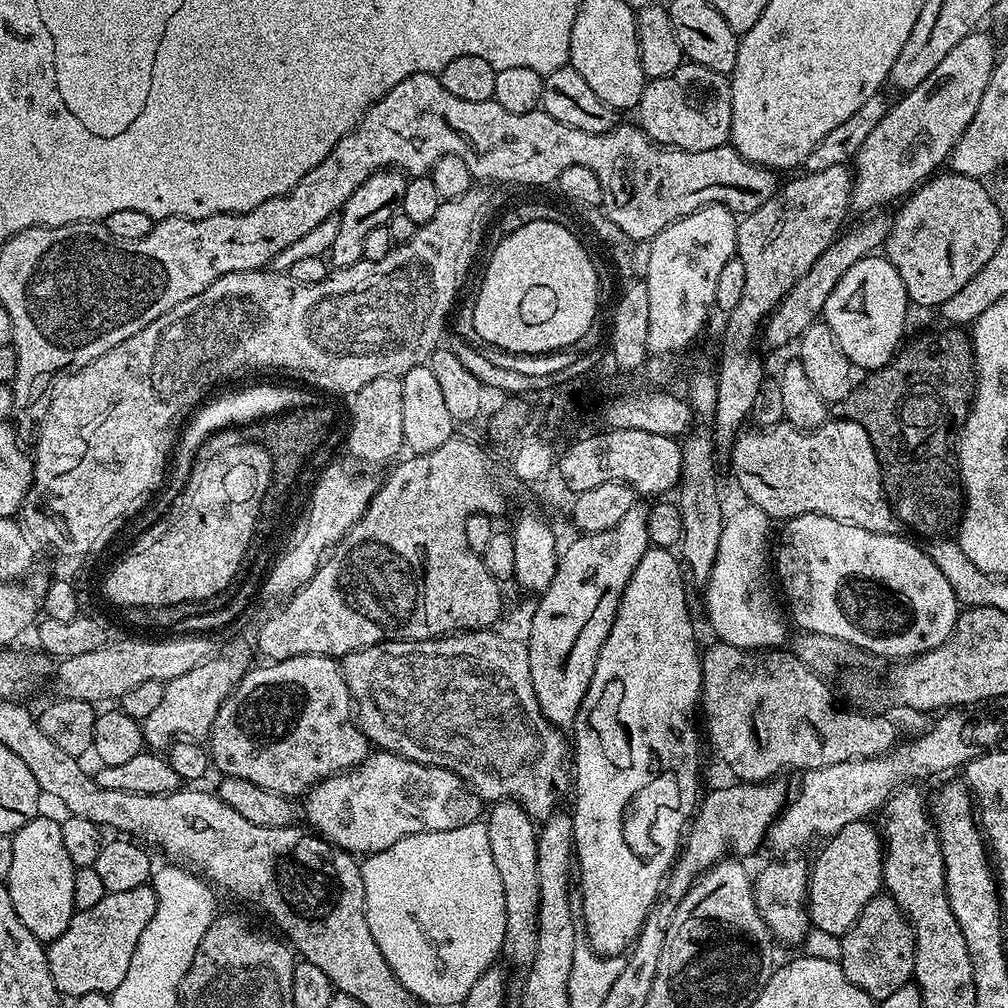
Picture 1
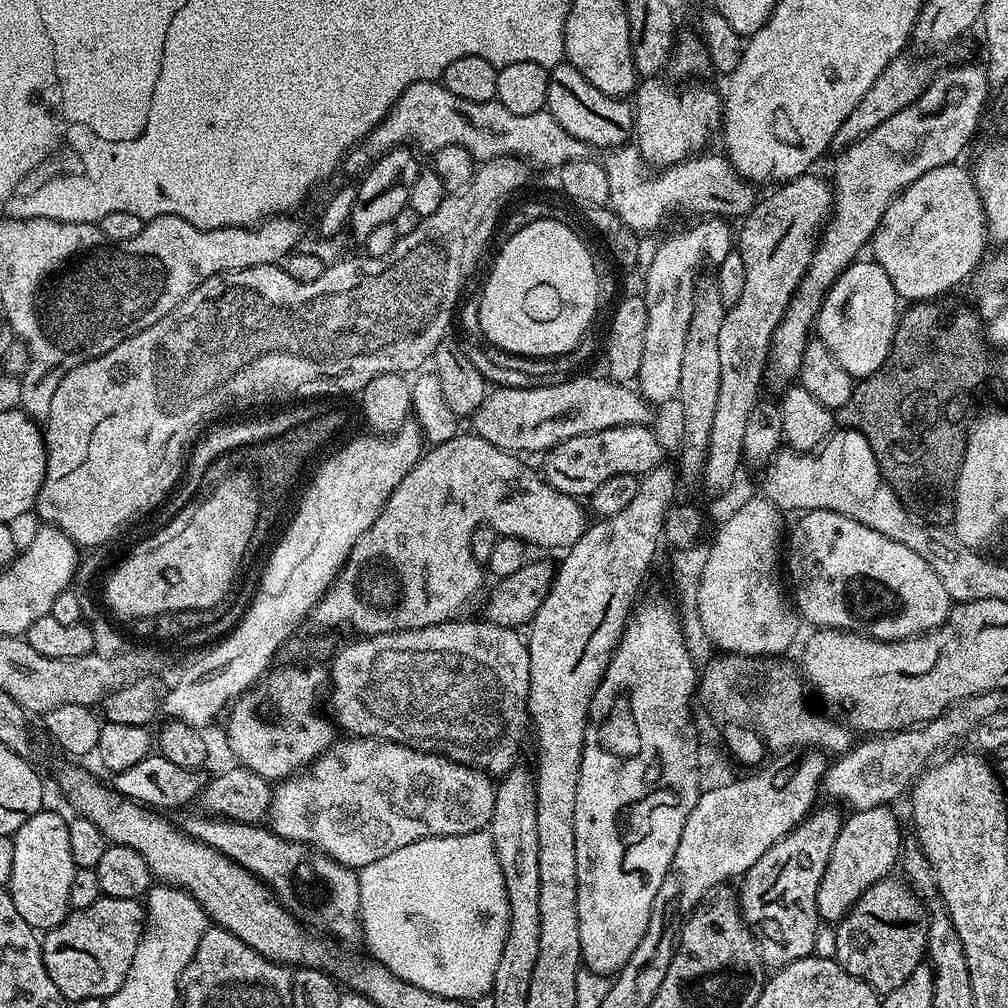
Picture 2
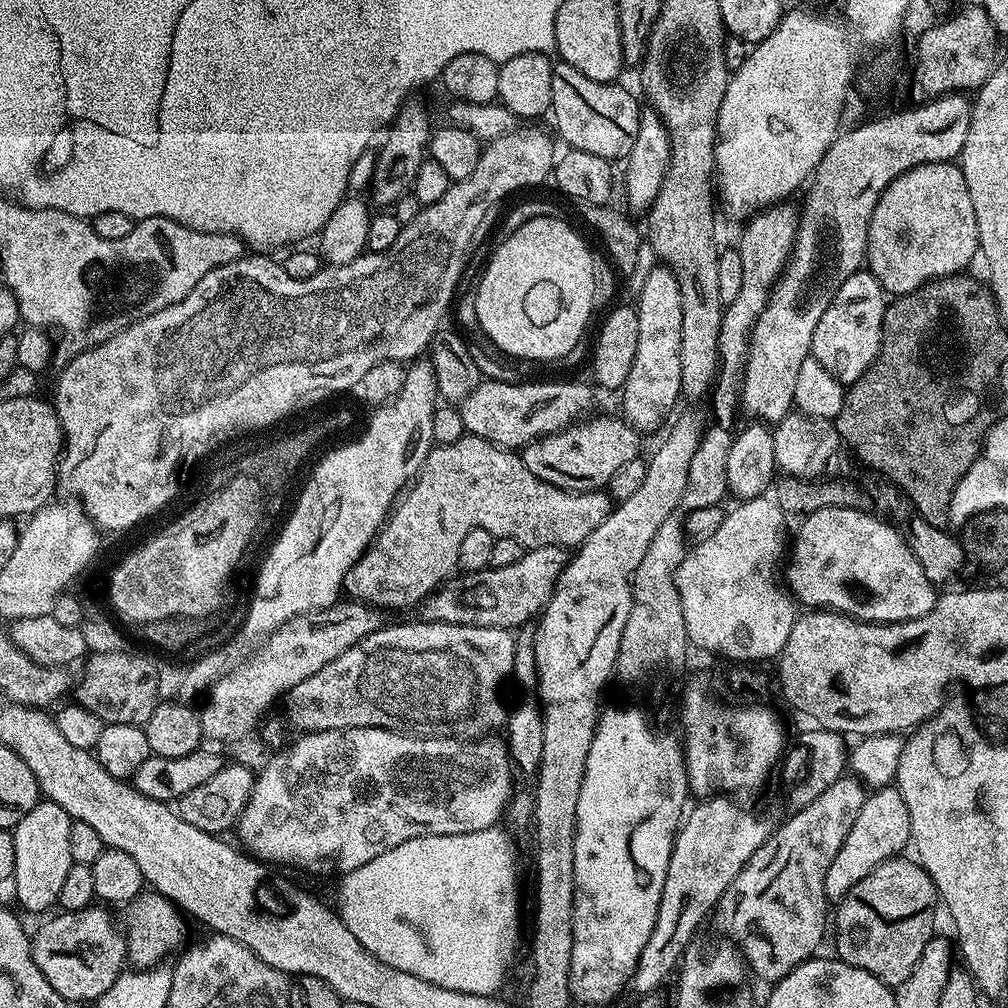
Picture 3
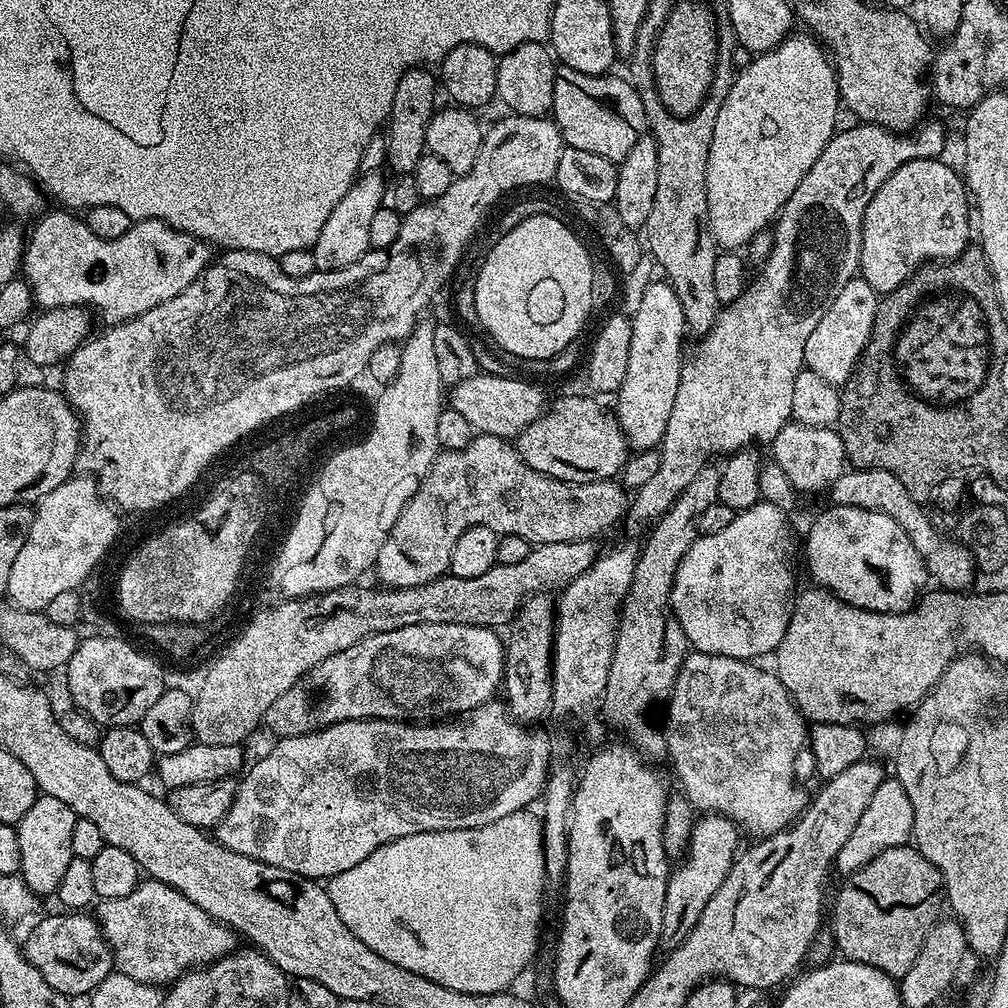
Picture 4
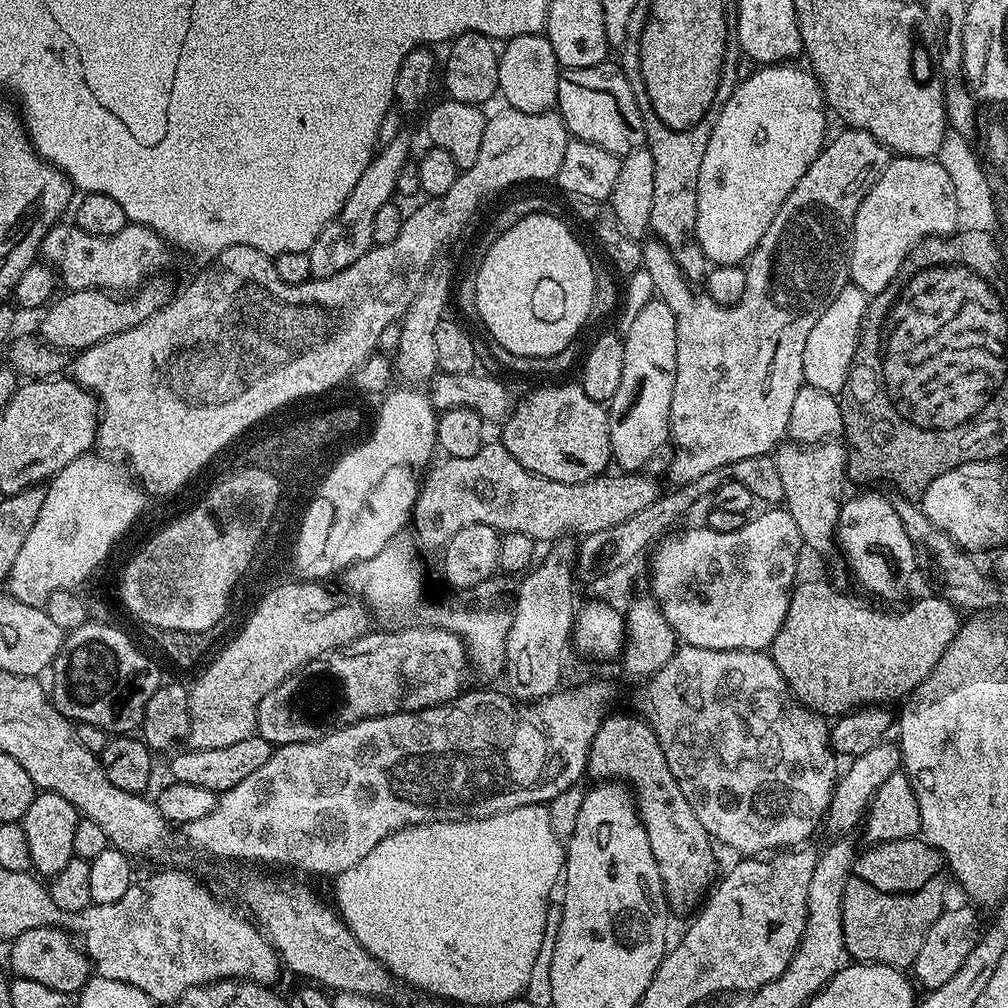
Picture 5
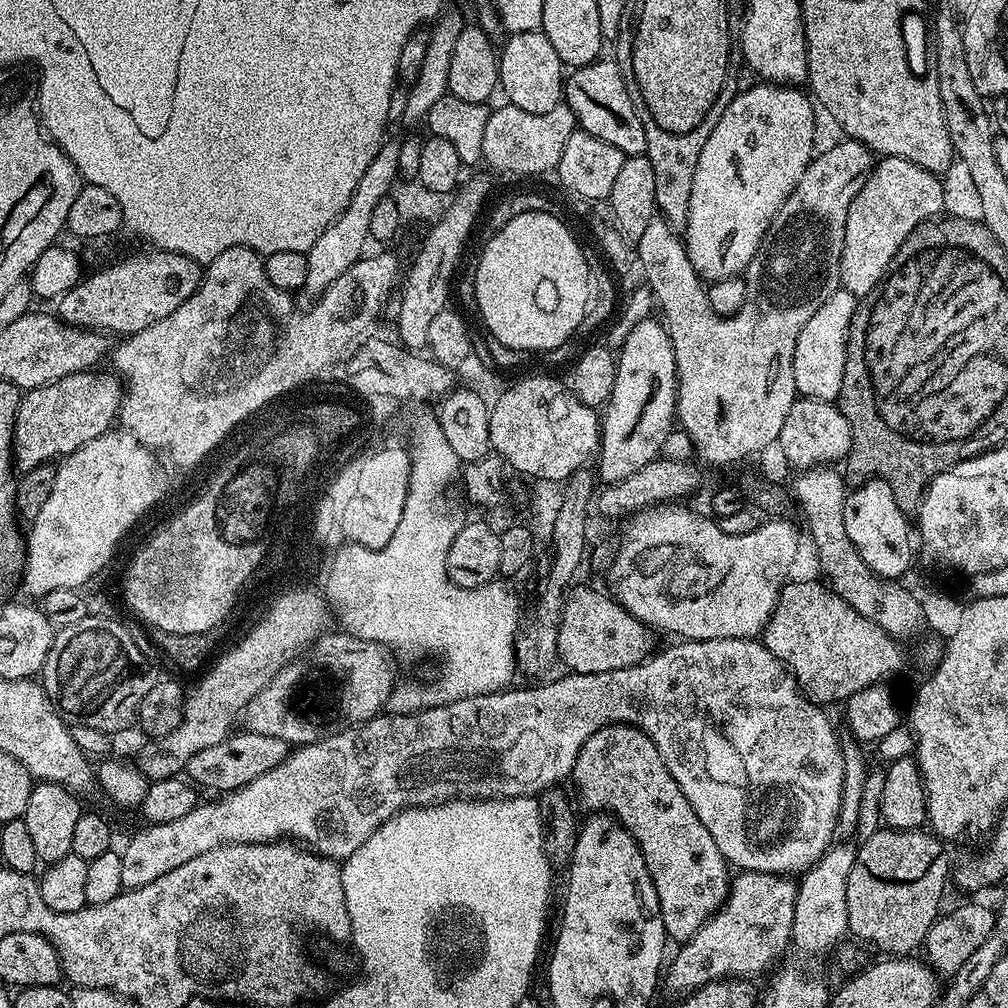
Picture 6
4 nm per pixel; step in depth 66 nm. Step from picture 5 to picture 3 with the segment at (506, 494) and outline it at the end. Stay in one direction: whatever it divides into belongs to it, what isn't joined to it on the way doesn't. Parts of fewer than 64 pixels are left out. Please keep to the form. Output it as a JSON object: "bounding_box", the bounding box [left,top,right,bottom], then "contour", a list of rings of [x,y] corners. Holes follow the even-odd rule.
{"bounding_box":[342,434,614,610],"contour":[[[465,434],[458,441],[433,447],[431,454],[426,458],[426,462],[420,467],[420,475],[412,481],[407,491],[399,497],[398,503],[393,507],[388,519],[385,520],[384,527],[376,533],[376,539],[373,540],[372,545],[360,555],[359,562],[346,574],[342,588],[345,593],[349,592],[349,594],[352,595],[349,597],[351,597],[353,601],[367,604],[368,607],[377,610],[385,610],[384,608],[412,608],[415,604],[417,607],[423,605],[424,601],[427,600],[437,588],[441,587],[445,582],[451,581],[453,577],[457,575],[458,569],[460,568],[458,550],[462,550],[462,538],[466,538],[466,534],[470,530],[474,530],[475,528],[487,528],[489,530],[560,528],[560,537],[558,537],[560,547],[572,550],[579,546],[593,530],[598,526],[602,526],[602,522],[606,522],[606,518],[611,514],[613,507],[614,501],[612,497],[608,495],[607,491],[569,492],[566,488],[559,488],[553,484],[548,484],[542,478],[530,474],[530,470],[524,465],[523,459],[521,459],[515,451],[499,448],[498,445],[491,444],[488,440],[483,440],[471,434]]]}

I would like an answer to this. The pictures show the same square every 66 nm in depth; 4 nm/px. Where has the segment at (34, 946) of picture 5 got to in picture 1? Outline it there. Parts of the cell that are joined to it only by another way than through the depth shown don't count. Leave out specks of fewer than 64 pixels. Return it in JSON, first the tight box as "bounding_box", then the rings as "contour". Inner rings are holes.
{"bounding_box":[47,884,156,998],"contour":[[[148,884],[134,886],[134,890],[118,890],[108,892],[102,902],[90,906],[90,910],[73,912],[70,926],[58,934],[56,940],[47,945],[48,965],[50,974],[54,978],[54,986],[68,998],[75,998],[82,994],[111,994],[118,990],[122,978],[126,978],[126,970],[130,970],[130,958],[134,958],[134,950],[138,946],[138,938],[142,938],[142,930],[146,930],[146,922],[154,918],[156,909],[156,895]]]}

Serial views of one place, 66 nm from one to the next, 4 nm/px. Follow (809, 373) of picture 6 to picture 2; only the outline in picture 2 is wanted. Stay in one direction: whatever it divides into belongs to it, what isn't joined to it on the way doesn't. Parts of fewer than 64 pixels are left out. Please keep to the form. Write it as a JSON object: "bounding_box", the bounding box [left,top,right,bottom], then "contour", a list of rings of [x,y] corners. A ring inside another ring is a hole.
{"bounding_box":[814,258,902,378],"contour":[[[871,258],[857,259],[832,283],[814,325],[815,335],[838,358],[838,366],[853,378],[874,374],[886,362],[892,349],[896,324],[902,311],[901,301],[886,270]]]}

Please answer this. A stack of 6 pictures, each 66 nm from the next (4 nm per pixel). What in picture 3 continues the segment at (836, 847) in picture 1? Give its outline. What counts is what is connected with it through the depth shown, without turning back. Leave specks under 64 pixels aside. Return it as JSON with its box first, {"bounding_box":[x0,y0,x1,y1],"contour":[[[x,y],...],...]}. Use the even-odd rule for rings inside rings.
{"bounding_box":[826,786,912,901],"contour":[[[895,786],[879,788],[864,797],[864,805],[858,813],[854,826],[850,826],[850,834],[846,834],[846,842],[842,842],[842,850],[830,862],[830,870],[826,870],[826,894],[829,901],[840,899],[862,882],[868,874],[882,862],[899,857],[905,847],[909,847],[912,839],[910,830],[910,810],[906,810],[906,802],[902,802],[902,794]]]}

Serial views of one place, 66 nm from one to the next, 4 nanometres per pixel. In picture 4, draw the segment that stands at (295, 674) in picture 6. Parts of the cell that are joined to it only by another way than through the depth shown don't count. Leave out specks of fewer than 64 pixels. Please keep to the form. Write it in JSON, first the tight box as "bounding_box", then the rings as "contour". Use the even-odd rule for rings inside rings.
{"bounding_box":[263,624,504,738],"contour":[[[419,624],[418,626],[402,626],[402,630],[390,630],[382,634],[367,636],[362,642],[350,646],[350,650],[342,650],[338,654],[326,658],[326,662],[314,666],[314,670],[310,670],[298,683],[290,686],[290,690],[286,690],[286,694],[282,694],[272,703],[270,710],[264,716],[263,723],[265,725],[269,724],[277,732],[275,735],[283,738],[285,736],[305,736],[311,732],[321,732],[324,728],[329,728],[338,722],[346,722],[347,720],[444,722],[449,718],[459,717],[456,716],[459,712],[461,714],[473,712],[475,708],[480,708],[483,704],[489,703],[495,697],[492,696],[495,692],[497,695],[504,679],[504,640],[501,637],[496,637],[496,634],[493,629],[479,628],[473,624]]]}

